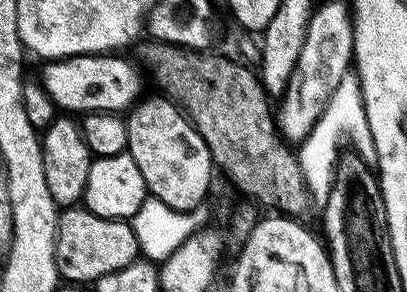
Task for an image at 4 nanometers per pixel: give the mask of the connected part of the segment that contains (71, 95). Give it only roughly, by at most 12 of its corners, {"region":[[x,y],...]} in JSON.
{"region":[[112,53],[49,60],[41,82],[73,116],[120,115],[142,71]]}

